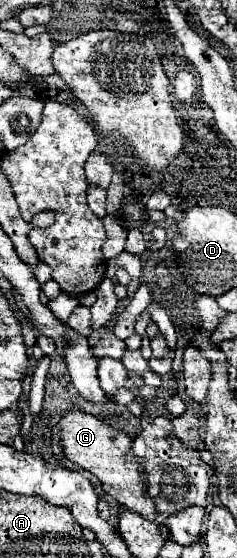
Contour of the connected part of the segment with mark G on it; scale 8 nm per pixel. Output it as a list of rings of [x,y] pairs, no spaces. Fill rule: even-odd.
[[[82,411],[66,413],[60,421],[60,429],[64,453],[72,463],[80,465],[84,471],[94,473],[100,479],[102,489],[120,505],[126,505],[130,511],[138,511],[148,521],[156,521],[158,513],[154,509],[154,501],[146,493],[146,475],[132,453],[132,439],[126,433],[106,427],[100,417]]]

